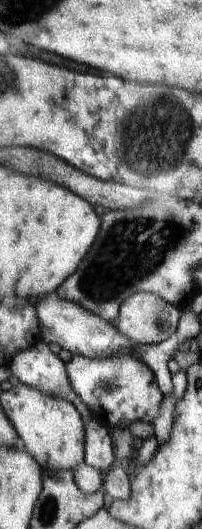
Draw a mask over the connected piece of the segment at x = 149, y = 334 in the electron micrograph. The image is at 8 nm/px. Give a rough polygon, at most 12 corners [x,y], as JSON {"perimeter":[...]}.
{"perimeter":[[137,292],[122,305],[119,331],[134,344],[162,341],[158,314],[174,334],[178,310],[154,293]]}

